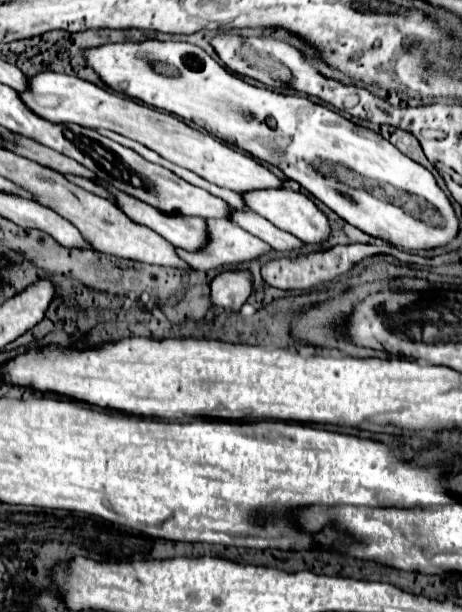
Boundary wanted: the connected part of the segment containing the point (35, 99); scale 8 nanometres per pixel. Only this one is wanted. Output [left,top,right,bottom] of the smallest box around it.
[20,72,284,194]

